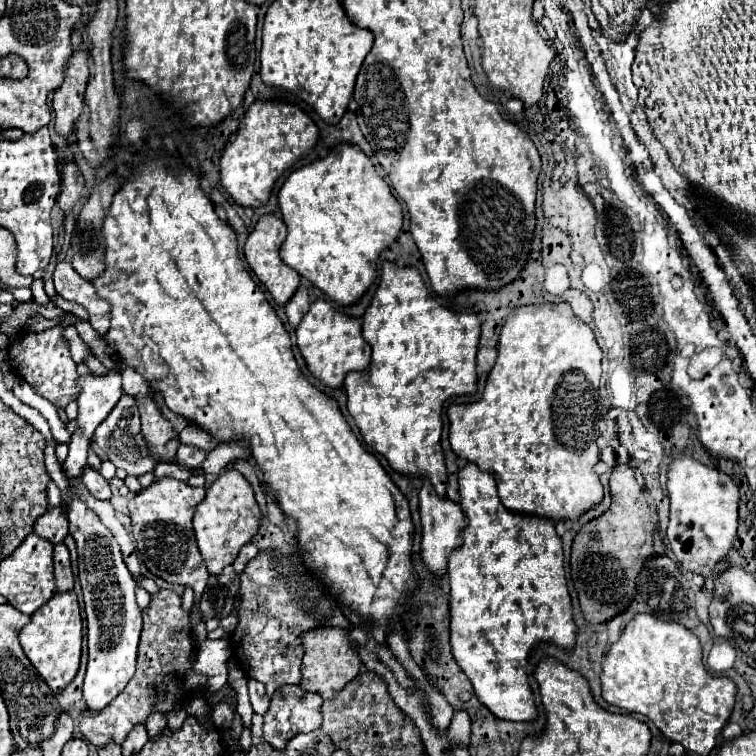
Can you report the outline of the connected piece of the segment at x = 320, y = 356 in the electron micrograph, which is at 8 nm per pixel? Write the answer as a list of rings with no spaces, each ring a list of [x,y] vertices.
[[[315,299],[295,329],[297,347],[307,361],[309,371],[329,387],[341,387],[349,371],[365,371],[371,359],[371,347],[361,335],[361,321],[337,311],[325,299]]]

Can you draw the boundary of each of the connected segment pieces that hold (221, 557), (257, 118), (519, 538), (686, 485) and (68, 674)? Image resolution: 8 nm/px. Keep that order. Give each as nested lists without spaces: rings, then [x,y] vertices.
[[[223,471],[219,473],[217,481],[207,487],[205,499],[195,507],[193,531],[199,541],[199,551],[203,555],[207,571],[211,575],[223,571],[223,567],[235,561],[235,555],[239,553],[243,543],[249,543],[251,537],[257,533],[259,515],[261,511],[253,497],[253,489],[239,471]]]
[[[279,99],[253,101],[239,129],[221,151],[221,185],[241,207],[261,207],[277,177],[317,143],[317,125],[293,103]]]
[[[475,463],[461,467],[457,477],[467,527],[461,529],[461,547],[449,555],[447,563],[451,587],[451,651],[461,671],[473,683],[477,699],[483,701],[491,713],[511,721],[531,721],[537,717],[533,693],[525,673],[531,647],[537,641],[549,641],[563,649],[571,649],[575,645],[577,627],[573,623],[571,597],[565,583],[561,539],[555,533],[555,523],[551,519],[509,511],[497,495],[493,475],[479,471]]]
[[[677,457],[669,465],[667,491],[671,499],[671,517],[667,527],[669,547],[685,571],[709,577],[715,565],[733,549],[737,537],[739,489],[729,475],[709,469],[691,457]]]
[[[73,591],[55,593],[55,597],[49,599],[39,611],[31,615],[31,623],[27,623],[19,633],[21,647],[27,655],[27,659],[33,663],[39,675],[43,675],[43,681],[51,687],[55,695],[59,695],[77,675],[79,669],[79,657],[81,657],[81,615],[79,615],[79,603],[77,595]]]

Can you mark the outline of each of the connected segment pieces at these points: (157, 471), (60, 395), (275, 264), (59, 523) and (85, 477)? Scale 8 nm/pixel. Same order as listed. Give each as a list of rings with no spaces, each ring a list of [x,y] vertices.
[[[174,462],[158,464],[154,470],[154,481],[158,481],[163,477],[174,477],[178,480],[186,481],[190,476],[191,472],[185,468],[180,468]]]
[[[63,327],[45,329],[41,333],[27,333],[19,335],[9,345],[9,361],[13,369],[45,399],[49,399],[55,405],[67,407],[67,403],[75,401],[75,395],[79,395],[79,387],[75,387],[75,375],[77,375],[77,363],[69,355],[69,345],[61,337]]]
[[[269,213],[269,215],[259,217],[259,221],[257,221],[255,229],[249,233],[249,237],[245,241],[245,249],[243,249],[249,267],[253,269],[253,273],[257,275],[257,279],[269,289],[269,293],[273,295],[273,299],[279,305],[285,305],[291,299],[291,295],[295,293],[295,289],[299,287],[299,283],[301,283],[299,273],[295,269],[287,267],[281,261],[281,257],[279,257],[279,247],[281,247],[281,243],[283,243],[285,237],[287,237],[285,223],[279,217],[275,217],[273,213]]]
[[[49,509],[43,517],[35,521],[35,533],[43,539],[49,539],[53,545],[63,541],[65,535],[69,533],[69,523],[67,517],[63,515],[61,509]]]
[[[85,465],[83,473],[81,473],[81,481],[87,485],[87,489],[93,493],[93,497],[97,497],[97,499],[109,499],[111,497],[109,483],[101,477],[101,473],[97,469]]]

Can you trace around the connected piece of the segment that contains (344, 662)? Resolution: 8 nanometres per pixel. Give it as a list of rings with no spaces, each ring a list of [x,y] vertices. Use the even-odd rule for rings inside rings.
[[[311,629],[305,631],[301,637],[301,647],[305,651],[303,655],[303,669],[301,669],[301,683],[303,691],[319,693],[323,699],[331,699],[331,695],[339,689],[343,689],[345,683],[349,683],[361,667],[361,659],[355,653],[355,649],[349,643],[349,637],[343,629]]]

